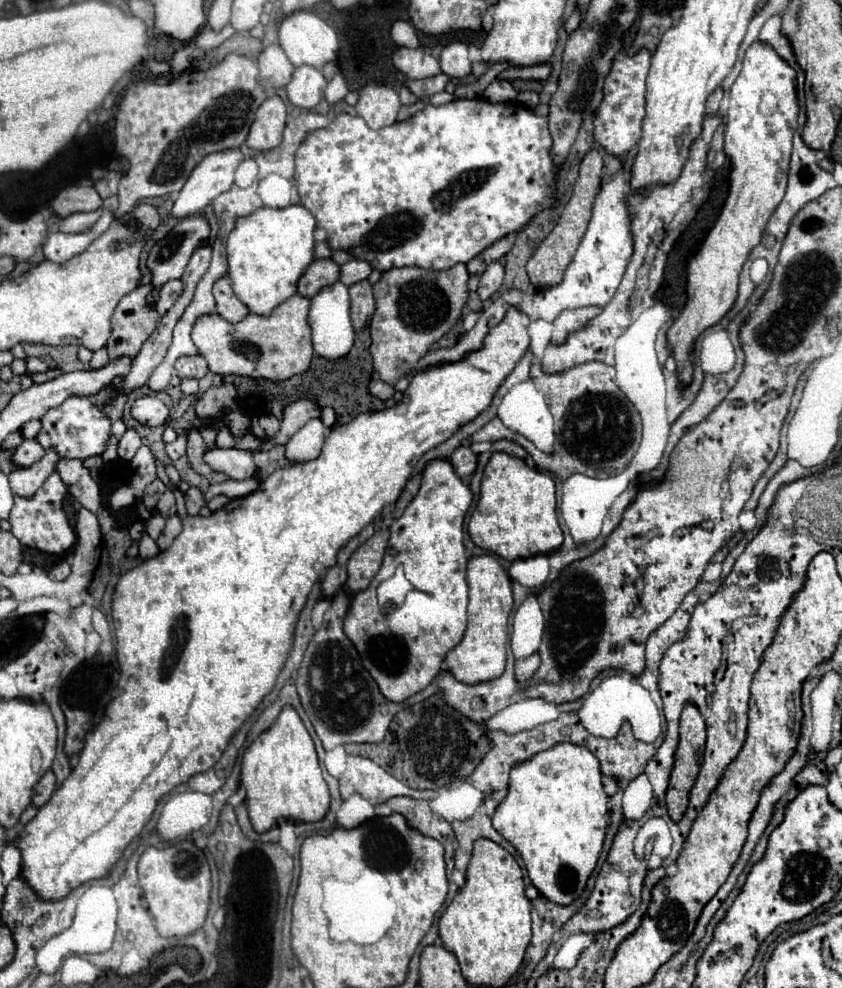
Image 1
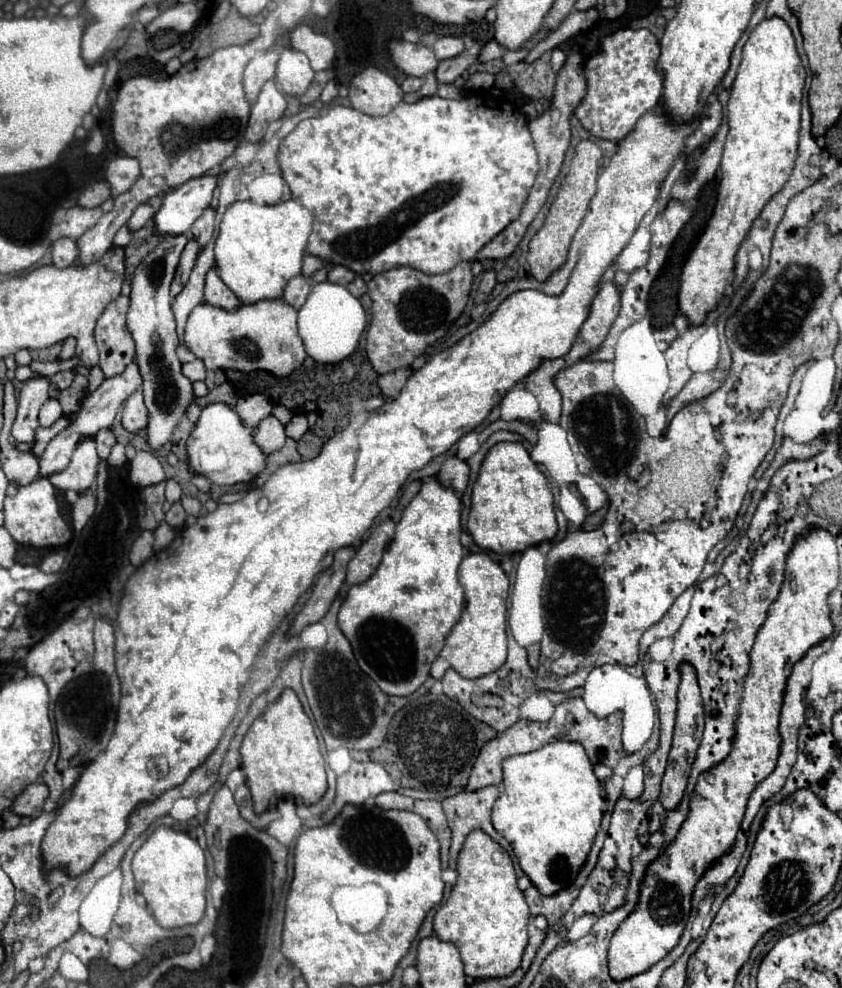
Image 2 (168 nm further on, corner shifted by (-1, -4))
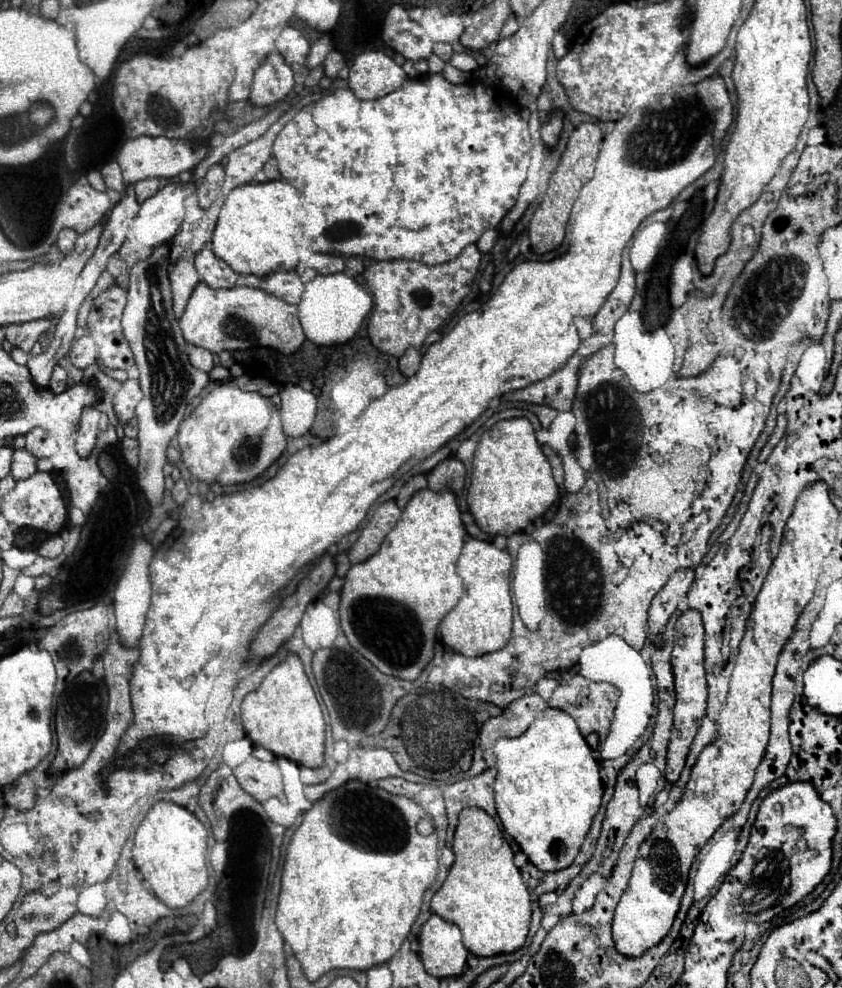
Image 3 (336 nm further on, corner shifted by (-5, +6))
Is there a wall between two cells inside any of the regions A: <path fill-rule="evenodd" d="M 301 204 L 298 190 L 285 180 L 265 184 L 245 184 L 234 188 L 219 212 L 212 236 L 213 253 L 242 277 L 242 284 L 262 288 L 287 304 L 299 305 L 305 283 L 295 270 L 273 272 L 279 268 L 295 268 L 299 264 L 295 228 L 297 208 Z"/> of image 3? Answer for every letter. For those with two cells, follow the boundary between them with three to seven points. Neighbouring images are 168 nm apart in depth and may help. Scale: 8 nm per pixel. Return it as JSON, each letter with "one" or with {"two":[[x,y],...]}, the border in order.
{"A":{"two":[[273,272],[268,272],[263,276],[250,273],[242,277]]}}

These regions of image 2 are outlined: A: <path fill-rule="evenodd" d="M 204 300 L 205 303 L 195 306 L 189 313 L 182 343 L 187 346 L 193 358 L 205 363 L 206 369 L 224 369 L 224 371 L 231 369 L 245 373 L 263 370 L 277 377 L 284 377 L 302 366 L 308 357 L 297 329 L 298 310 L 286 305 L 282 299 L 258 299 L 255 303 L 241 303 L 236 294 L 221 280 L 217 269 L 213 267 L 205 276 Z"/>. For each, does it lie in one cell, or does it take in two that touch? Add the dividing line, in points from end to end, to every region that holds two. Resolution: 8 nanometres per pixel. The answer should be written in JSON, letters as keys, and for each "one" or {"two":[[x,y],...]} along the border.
{"A":{"two":[[205,303],[229,310],[241,303]]}}

